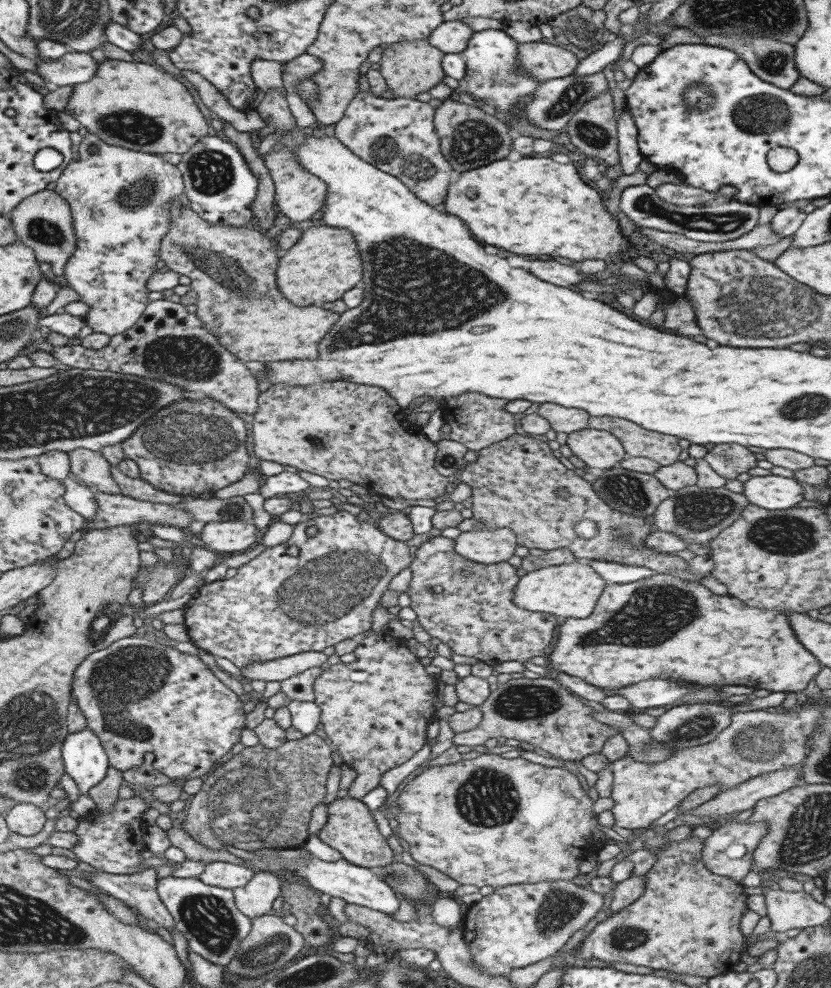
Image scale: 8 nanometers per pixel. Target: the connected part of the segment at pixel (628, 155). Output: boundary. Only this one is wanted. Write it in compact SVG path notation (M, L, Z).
M622 111L617 122L619 131L619 165L624 175L631 175L639 170L639 164L643 160L638 147L638 130L634 123L634 115L630 111Z

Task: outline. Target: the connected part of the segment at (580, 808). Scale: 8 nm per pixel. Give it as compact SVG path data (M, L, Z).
M477 754L473 760L461 760L456 764L434 766L415 776L404 786L397 798L400 806L396 820L401 837L408 842L409 852L420 866L432 866L450 876L460 884L474 884L476 887L491 886L494 889L513 884L539 883L542 881L567 880L571 881L580 874L579 865L588 856L596 856L596 850L605 844L606 834L599 828L597 815L592 806L595 803L583 790L580 780L566 768L548 767L522 758L502 758L498 754Z

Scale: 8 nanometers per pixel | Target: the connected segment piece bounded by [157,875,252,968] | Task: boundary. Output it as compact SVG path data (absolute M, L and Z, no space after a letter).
M172 875L158 879L157 894L175 920L175 926L188 940L192 952L226 968L240 943L251 931L252 920L235 905L233 890L204 884L197 877L177 878Z

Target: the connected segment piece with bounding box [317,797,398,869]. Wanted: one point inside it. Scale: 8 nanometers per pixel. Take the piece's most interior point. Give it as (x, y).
(351, 829)

